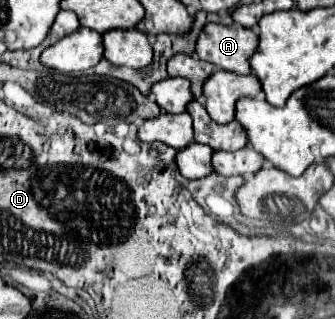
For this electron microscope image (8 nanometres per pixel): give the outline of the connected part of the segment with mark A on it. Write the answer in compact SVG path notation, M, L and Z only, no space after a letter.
M208 22L196 40L196 54L222 70L248 74L248 58L256 50L256 44L258 36L254 30Z

